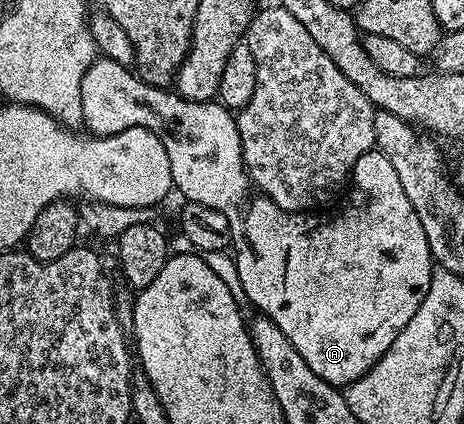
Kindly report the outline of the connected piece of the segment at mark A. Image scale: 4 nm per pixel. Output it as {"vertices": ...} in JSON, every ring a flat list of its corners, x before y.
{"vertices":[[98,56,92,61,90,68,86,68,86,76,82,76,82,116,87,133,92,136,117,134,140,126,144,130,154,132,154,136,158,136,158,140,162,140,162,148,166,148,170,160,172,184,178,194,180,190,181,199,206,204,226,216,232,233,230,250,236,260,238,280,242,280,242,288,246,292,249,303,253,307,257,306,260,309,257,311,261,315,274,320,274,324,278,324,278,328,282,328,286,340,290,340,290,344,294,344,294,348,298,348,298,356,302,356,302,360,306,360,306,364,310,364,310,369,318,376,322,376,322,380,326,380,330,385,347,388,360,379,363,374,370,372,370,368,374,368,374,364,378,364,378,360,388,351,390,344,394,344,394,340,398,340,398,332,402,332,402,328,406,328,406,324,410,324,410,319,414,316,414,312,418,312,422,300,426,300,426,292,430,292,430,280,434,269,430,244,426,240,426,232,422,232,422,220,418,220,418,212,414,212,414,204,410,204,410,196,406,196,406,188,402,188,402,180,398,180,398,172,394,168,394,164,390,164,390,160,380,150,373,148,362,156,358,156,350,175,352,199,349,200,348,207,337,218,328,218,325,222,319,222,318,219,312,218,316,216,278,208,278,204,274,204,269,198,263,196,252,198,254,187,251,178,248,177,248,170,244,167,236,119,233,111,220,105,219,101,188,102,181,94,177,94,171,89,163,86,151,86,149,82,144,82,139,74,133,72,129,67,118,64,118,60]]}

